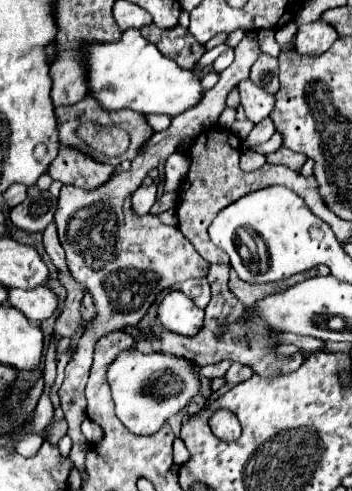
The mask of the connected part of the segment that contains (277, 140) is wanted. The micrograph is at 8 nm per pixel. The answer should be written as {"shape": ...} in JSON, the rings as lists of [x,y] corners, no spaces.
{"shape":[[[275,132],[265,144],[259,144],[259,146],[255,146],[253,150],[255,152],[261,152],[261,154],[271,154],[271,152],[275,152],[275,150],[279,150],[283,146],[283,136],[281,136],[281,132]]]}

